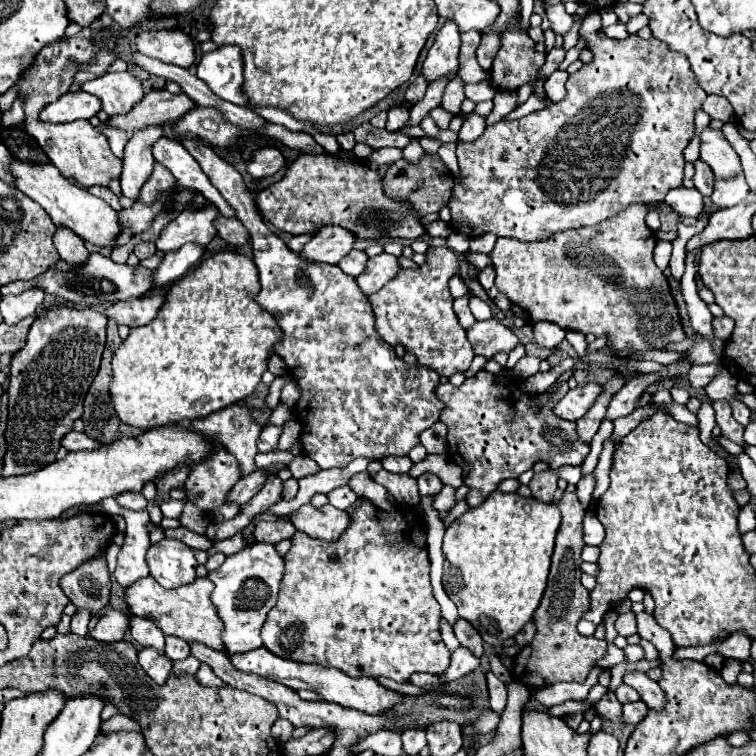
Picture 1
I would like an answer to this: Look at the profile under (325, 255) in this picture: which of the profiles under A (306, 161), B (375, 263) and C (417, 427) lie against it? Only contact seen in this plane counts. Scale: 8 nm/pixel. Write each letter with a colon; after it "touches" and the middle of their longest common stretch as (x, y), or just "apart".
A: touches (343, 227)
B: apart
C: touches (317, 260)

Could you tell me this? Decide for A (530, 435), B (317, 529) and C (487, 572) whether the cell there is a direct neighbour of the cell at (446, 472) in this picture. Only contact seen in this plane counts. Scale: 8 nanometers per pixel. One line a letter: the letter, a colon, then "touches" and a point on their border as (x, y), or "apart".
A: touches (459, 466)
B: apart
C: apart

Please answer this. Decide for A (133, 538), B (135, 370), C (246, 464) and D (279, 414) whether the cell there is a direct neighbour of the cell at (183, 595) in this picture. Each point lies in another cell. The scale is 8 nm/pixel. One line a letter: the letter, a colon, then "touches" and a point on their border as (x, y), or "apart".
A: touches (136, 581)
B: apart
C: apart
D: apart

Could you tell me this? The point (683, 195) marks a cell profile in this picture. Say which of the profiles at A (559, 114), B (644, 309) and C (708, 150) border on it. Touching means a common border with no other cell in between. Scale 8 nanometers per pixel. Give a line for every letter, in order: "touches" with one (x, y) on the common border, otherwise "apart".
A: touches (669, 191)
B: apart
C: apart

